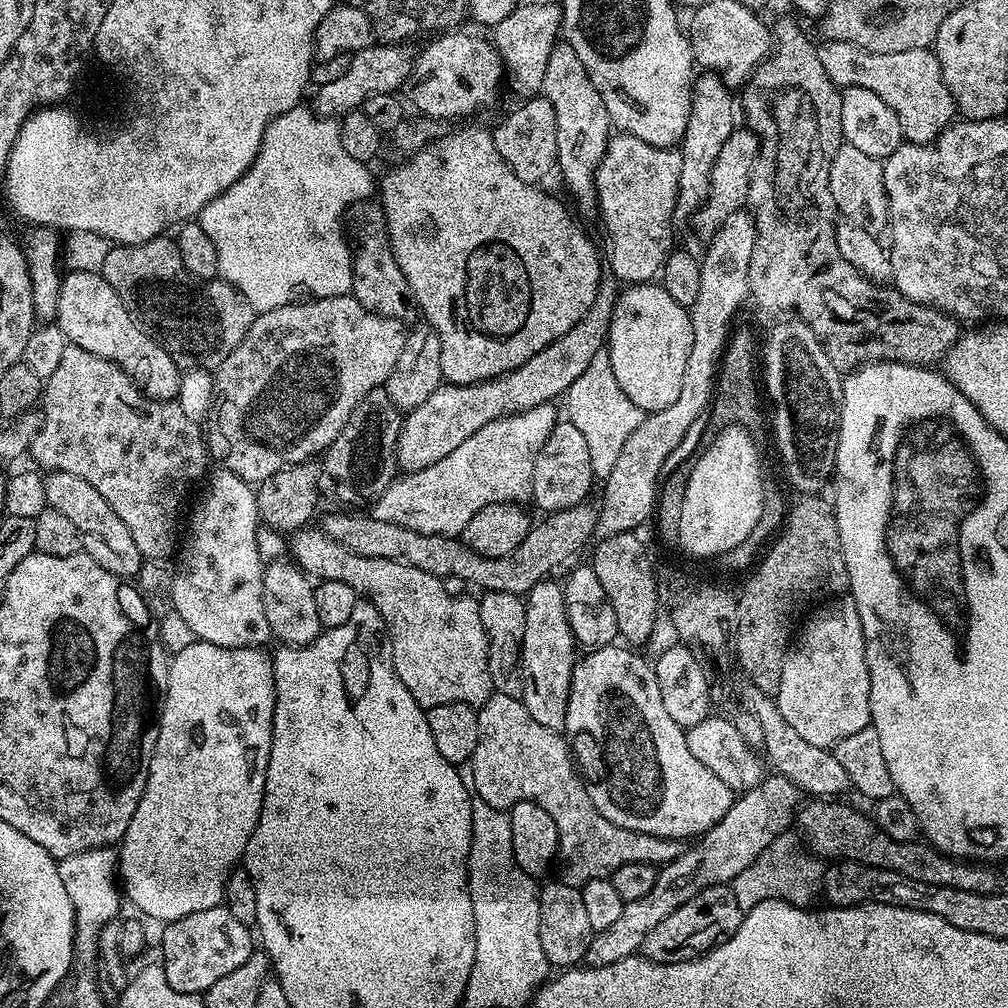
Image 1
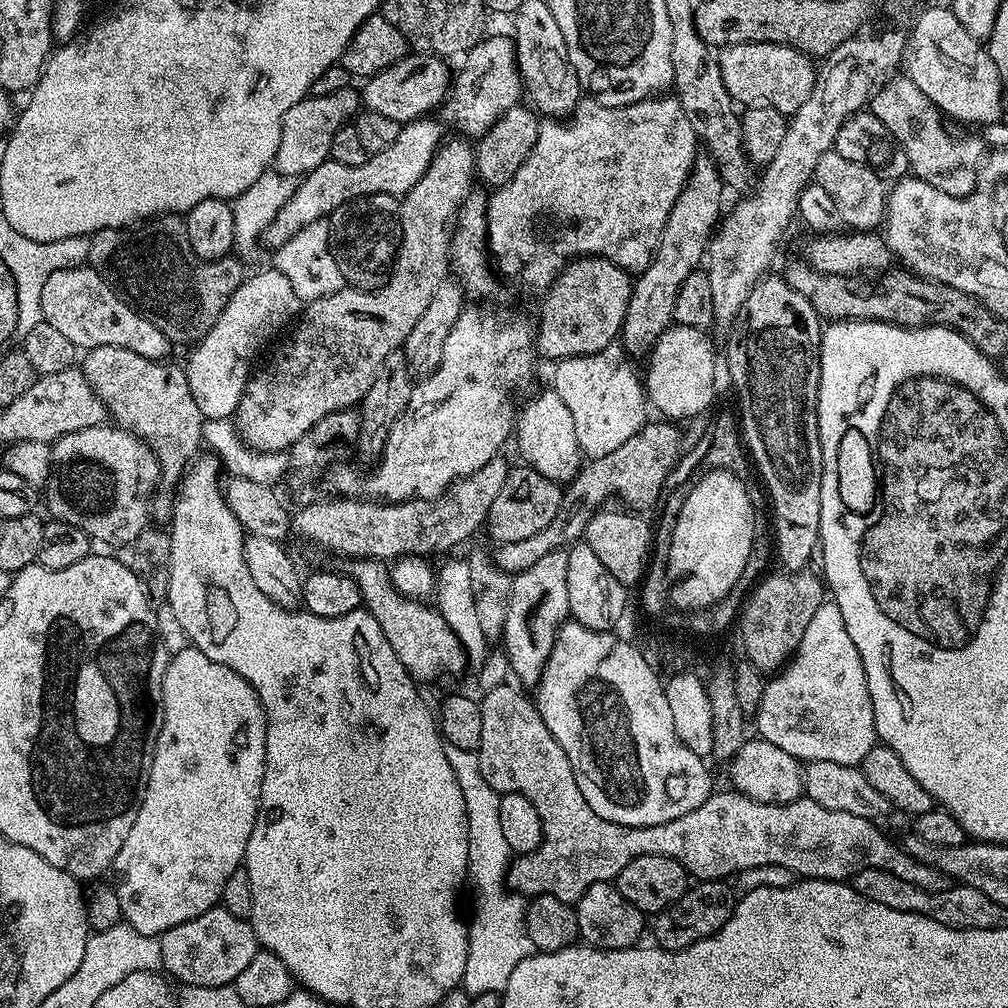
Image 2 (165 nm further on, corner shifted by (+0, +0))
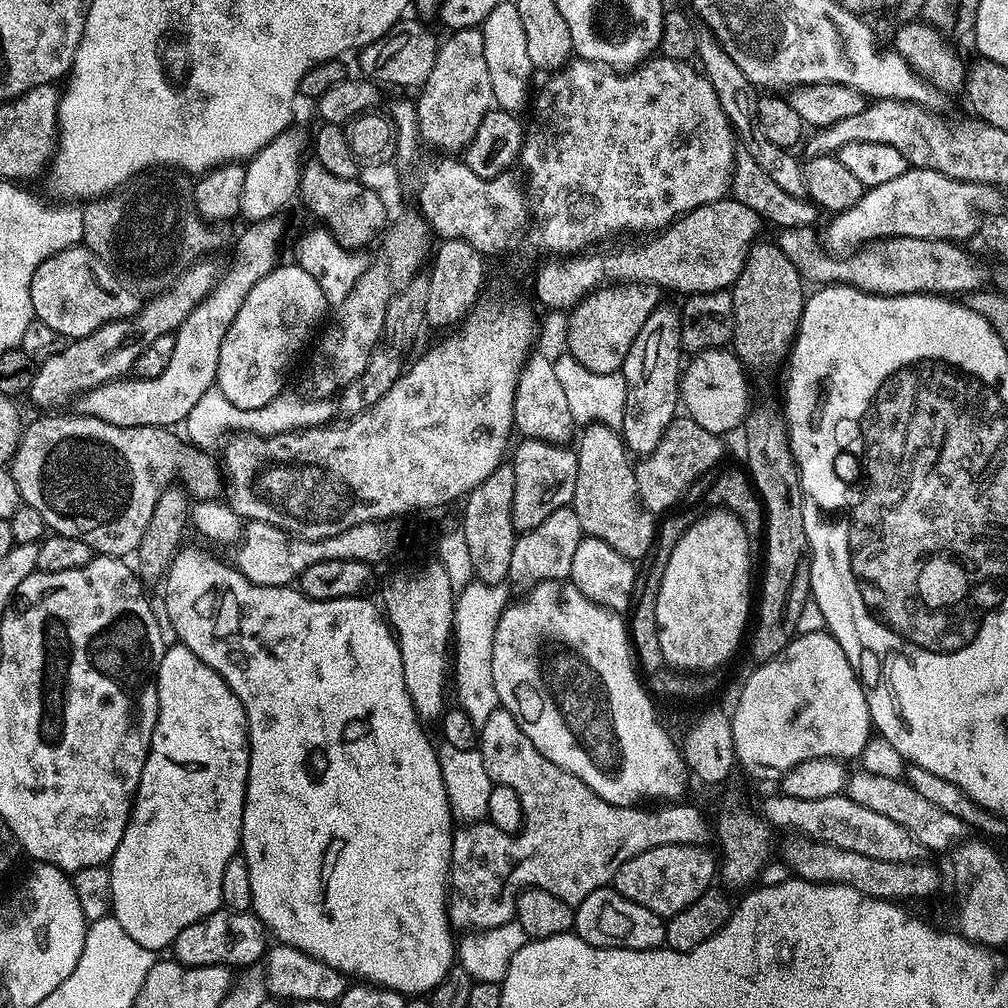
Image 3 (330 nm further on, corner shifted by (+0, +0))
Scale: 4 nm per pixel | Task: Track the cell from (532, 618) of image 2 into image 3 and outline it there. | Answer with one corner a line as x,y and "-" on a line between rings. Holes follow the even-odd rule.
559,508
542,522
542,526
534,526
528,532
517,535
516,544
510,554
510,570
507,583
513,589
526,588
532,590
545,582
564,582
571,577
574,550
578,550
578,542
582,538
578,514
571,508

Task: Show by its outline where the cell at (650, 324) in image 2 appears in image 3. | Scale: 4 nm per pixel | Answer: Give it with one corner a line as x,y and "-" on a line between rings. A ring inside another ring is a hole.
657,306
646,322
642,322
642,328
638,330
632,345
624,359
624,417
619,431
627,451
647,454
652,452
654,446
660,441
664,429
672,423
678,412
678,379
682,371
682,345
680,343
680,313
675,307
663,308

